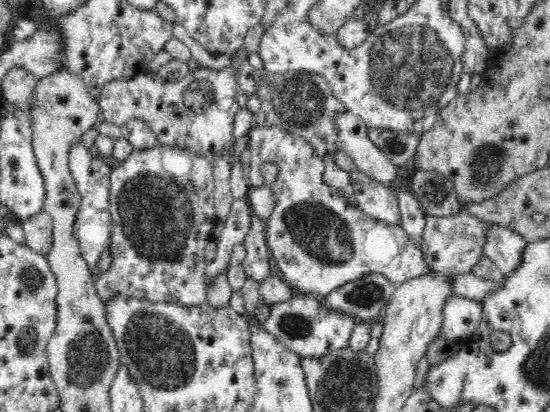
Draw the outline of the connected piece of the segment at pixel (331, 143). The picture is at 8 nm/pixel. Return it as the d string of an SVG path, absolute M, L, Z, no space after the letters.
M243 62L239 68L238 89L256 95L262 101L259 110L253 114L254 126L276 126L288 134L296 134L321 156L336 155L340 150L340 131L334 119L336 115L346 113L347 109L334 94L332 86L320 75L302 70L273 73L264 67L251 68Z

